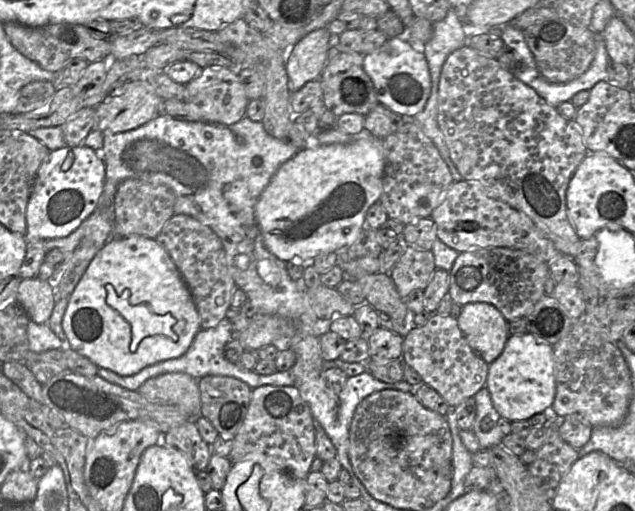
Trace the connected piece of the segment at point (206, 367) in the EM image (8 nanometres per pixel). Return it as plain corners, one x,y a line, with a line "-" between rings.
229,317
222,319
218,325
208,328
200,329
194,340
185,354
180,357
168,359
153,365
143,368
140,372
132,376
121,376
109,369
98,367
97,375
110,383
117,384
128,390
137,391
140,386
148,379
156,377
164,373
182,372
191,375
198,379
207,375
230,376
240,379
245,382
251,389
263,385
270,386
292,386
295,384
295,375
292,368
283,372
274,372
270,375
261,375
254,370
246,370
241,368
238,364
232,363
226,359
224,355
225,345
233,337
232,321

